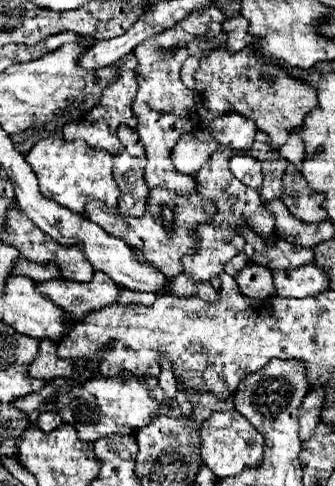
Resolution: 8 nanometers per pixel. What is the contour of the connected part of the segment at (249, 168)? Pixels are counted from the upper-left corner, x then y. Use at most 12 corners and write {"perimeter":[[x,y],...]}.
{"perimeter":[[232,155],[230,171],[244,185],[260,189],[262,171],[252,155]]}

